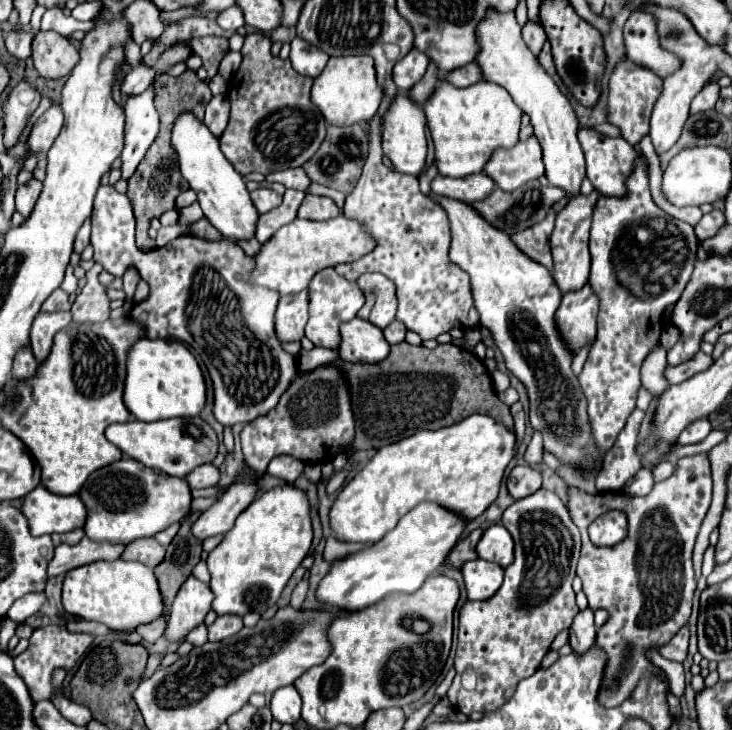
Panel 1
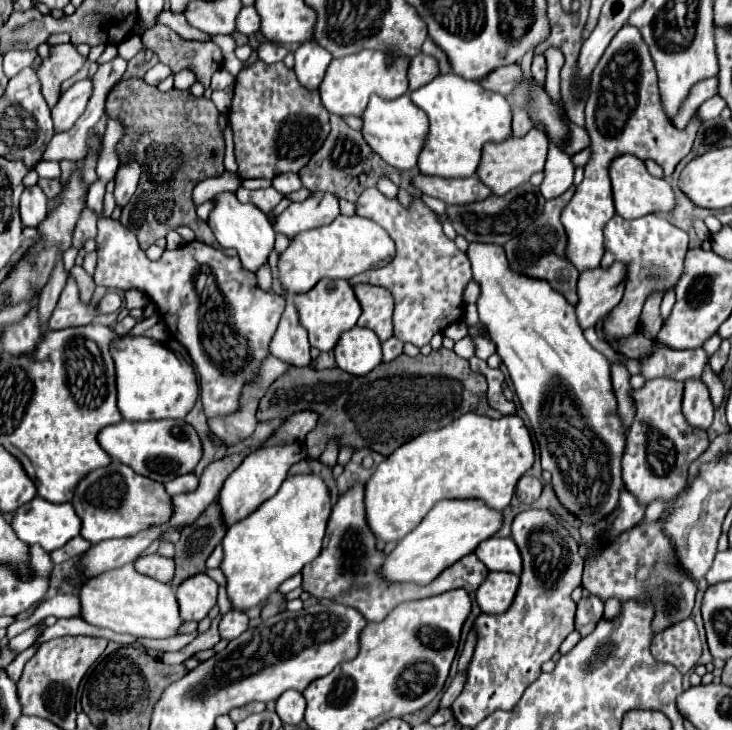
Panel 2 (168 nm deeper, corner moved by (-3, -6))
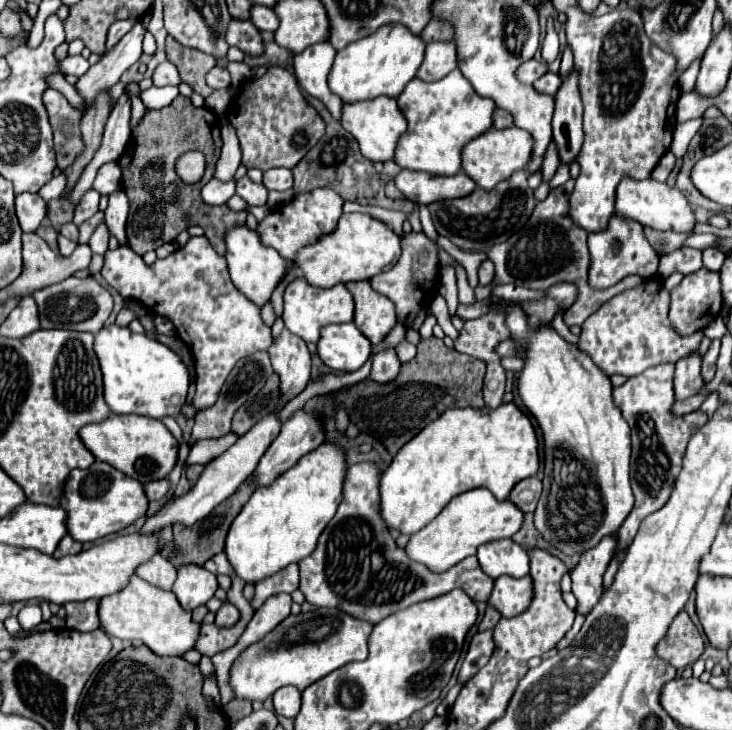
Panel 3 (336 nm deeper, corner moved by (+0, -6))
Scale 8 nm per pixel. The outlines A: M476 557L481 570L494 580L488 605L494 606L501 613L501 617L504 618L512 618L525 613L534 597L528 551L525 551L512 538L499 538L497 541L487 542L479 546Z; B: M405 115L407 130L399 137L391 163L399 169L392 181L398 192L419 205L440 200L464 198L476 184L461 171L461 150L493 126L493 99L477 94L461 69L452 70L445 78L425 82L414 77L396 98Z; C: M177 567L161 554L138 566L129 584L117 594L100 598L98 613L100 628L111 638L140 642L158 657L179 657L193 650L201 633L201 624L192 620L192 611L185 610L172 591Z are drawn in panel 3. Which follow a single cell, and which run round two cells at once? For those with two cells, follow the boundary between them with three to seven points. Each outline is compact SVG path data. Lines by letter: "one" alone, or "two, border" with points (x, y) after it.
A: two, border (529, 574), (527, 573), (521, 577), (500, 575), (494, 581)
B: two, border (399, 169), (421, 170), (436, 175), (449, 175), (460, 171)
C: two, border (136, 575), (152, 585), (171, 591)

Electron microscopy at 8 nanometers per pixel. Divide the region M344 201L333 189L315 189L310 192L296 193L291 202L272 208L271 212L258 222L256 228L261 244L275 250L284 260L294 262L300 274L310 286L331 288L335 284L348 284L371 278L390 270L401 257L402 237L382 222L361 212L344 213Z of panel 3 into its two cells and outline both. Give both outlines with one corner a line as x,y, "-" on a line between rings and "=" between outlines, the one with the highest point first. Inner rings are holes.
315,189
296,193
291,202
272,208
271,212
258,222
256,228
261,244
275,250
284,260
294,262
297,251
308,244
331,234
343,212
344,201
333,189
=
361,212
341,215
334,232
297,251
294,265
310,286
331,288
335,284
348,284
371,278
390,270
401,257
402,237
382,222

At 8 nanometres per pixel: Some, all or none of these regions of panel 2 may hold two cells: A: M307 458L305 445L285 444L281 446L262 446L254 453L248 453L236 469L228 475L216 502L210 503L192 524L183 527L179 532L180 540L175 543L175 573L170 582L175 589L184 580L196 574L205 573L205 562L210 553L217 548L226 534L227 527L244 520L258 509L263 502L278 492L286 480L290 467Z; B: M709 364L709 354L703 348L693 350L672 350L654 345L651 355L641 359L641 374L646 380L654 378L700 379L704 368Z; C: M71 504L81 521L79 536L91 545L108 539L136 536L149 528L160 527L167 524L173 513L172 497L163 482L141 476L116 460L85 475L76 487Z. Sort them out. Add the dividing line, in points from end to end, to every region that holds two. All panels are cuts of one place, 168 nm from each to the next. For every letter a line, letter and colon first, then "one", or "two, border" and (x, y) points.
A: two, border (216, 501), (220, 508), (220, 521), (226, 527)
B: one
C: one

